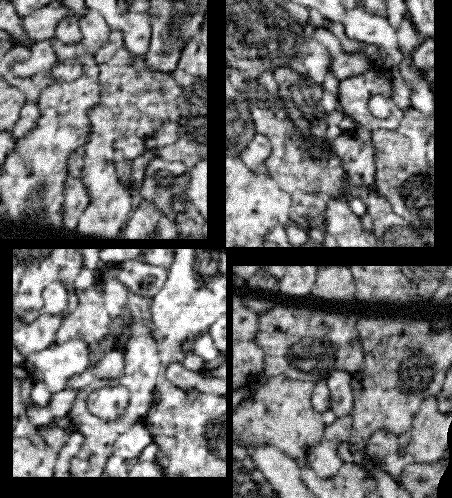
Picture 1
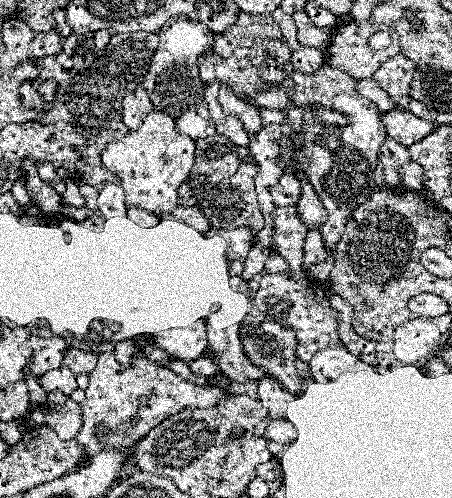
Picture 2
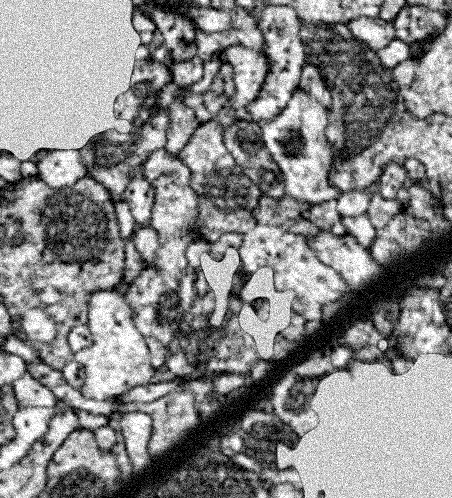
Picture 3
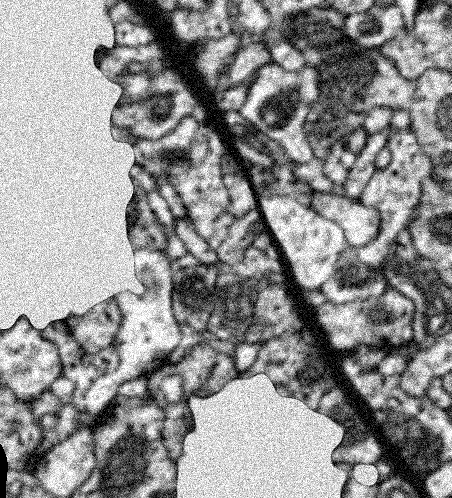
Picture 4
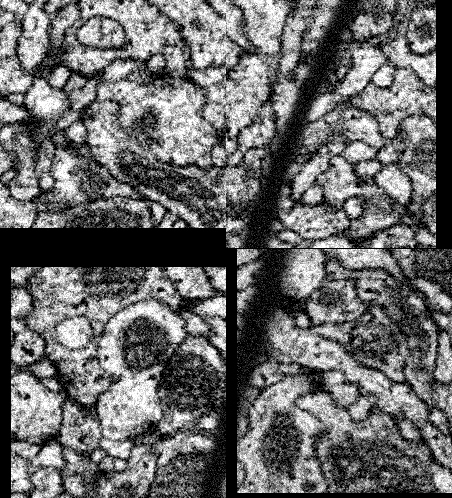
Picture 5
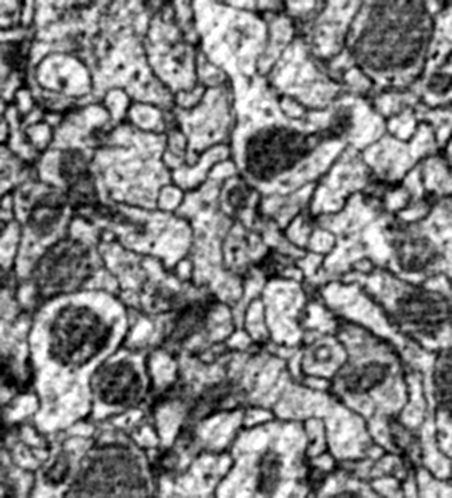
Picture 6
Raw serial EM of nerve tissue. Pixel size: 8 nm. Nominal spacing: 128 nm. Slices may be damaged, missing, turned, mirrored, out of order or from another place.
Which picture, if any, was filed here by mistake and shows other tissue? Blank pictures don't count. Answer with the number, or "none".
none

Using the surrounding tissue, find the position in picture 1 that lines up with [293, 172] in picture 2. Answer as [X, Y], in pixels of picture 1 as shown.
[92, 207]

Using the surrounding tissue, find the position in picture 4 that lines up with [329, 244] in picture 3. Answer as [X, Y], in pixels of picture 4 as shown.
[319, 203]

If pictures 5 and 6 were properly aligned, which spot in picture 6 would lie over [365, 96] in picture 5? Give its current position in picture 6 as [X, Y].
[377, 139]

